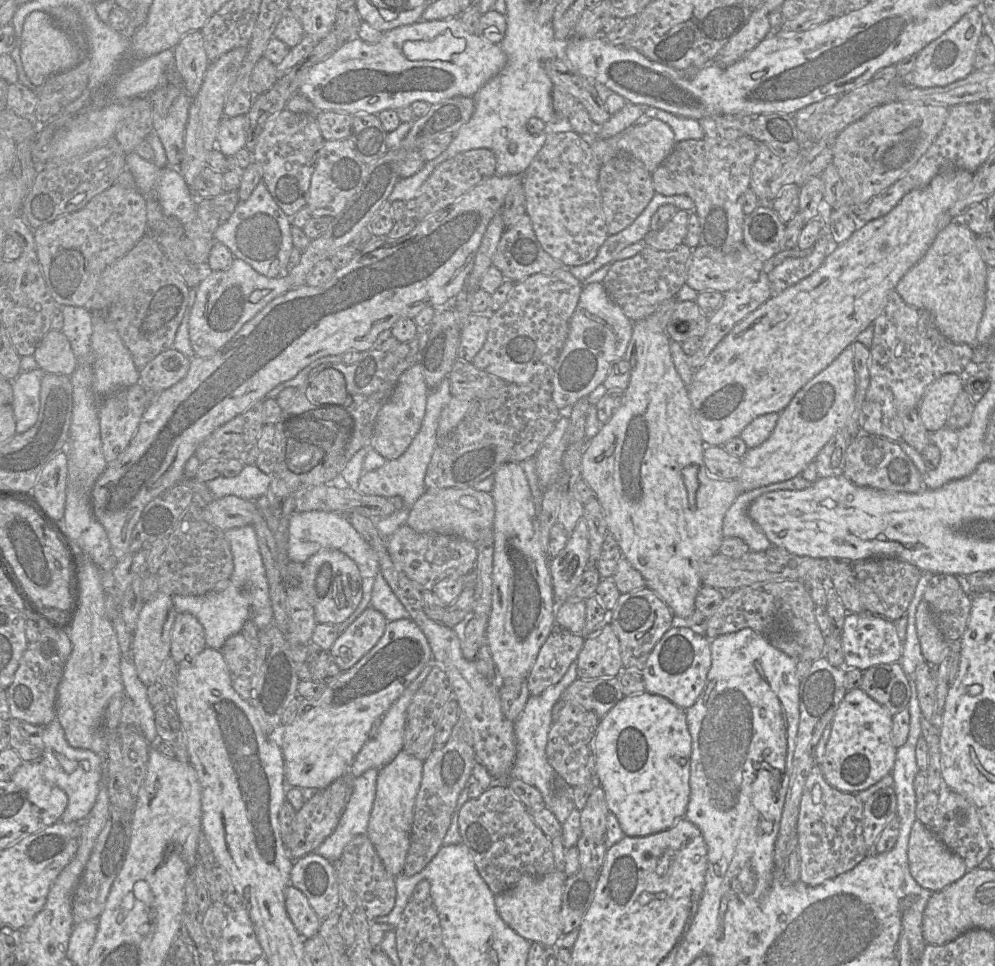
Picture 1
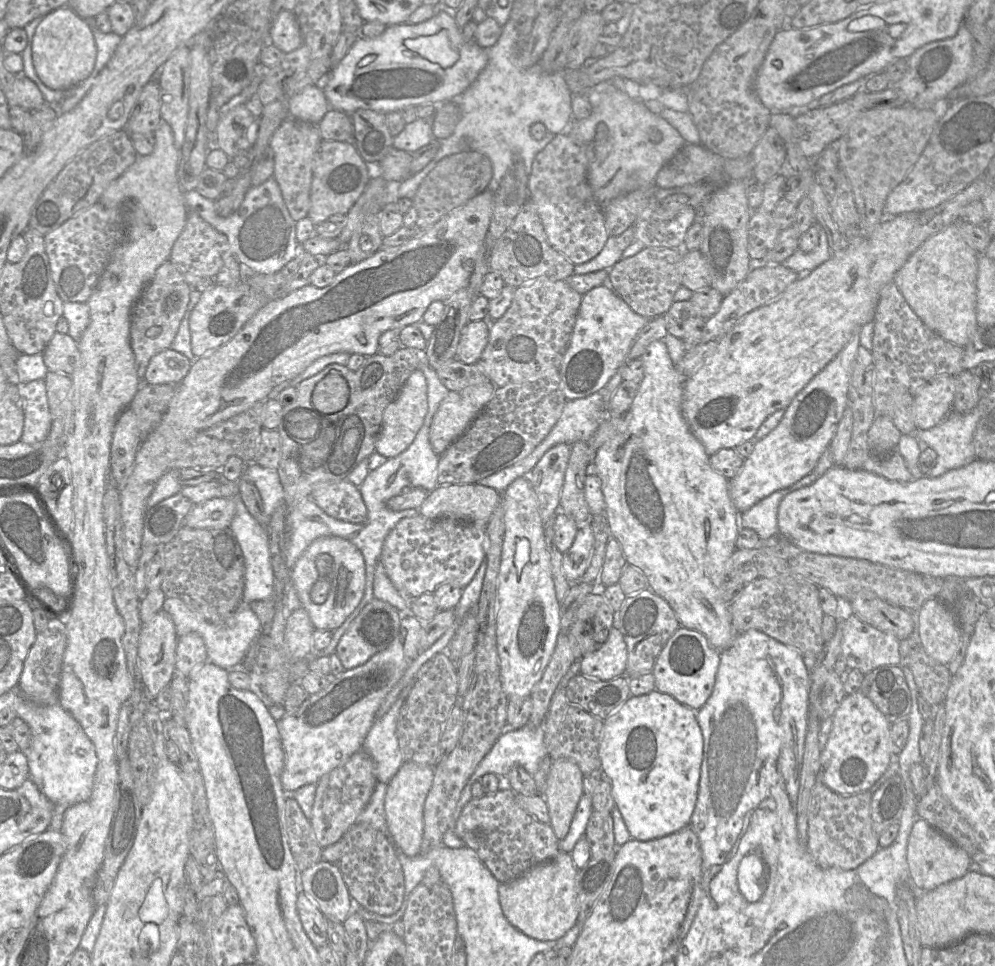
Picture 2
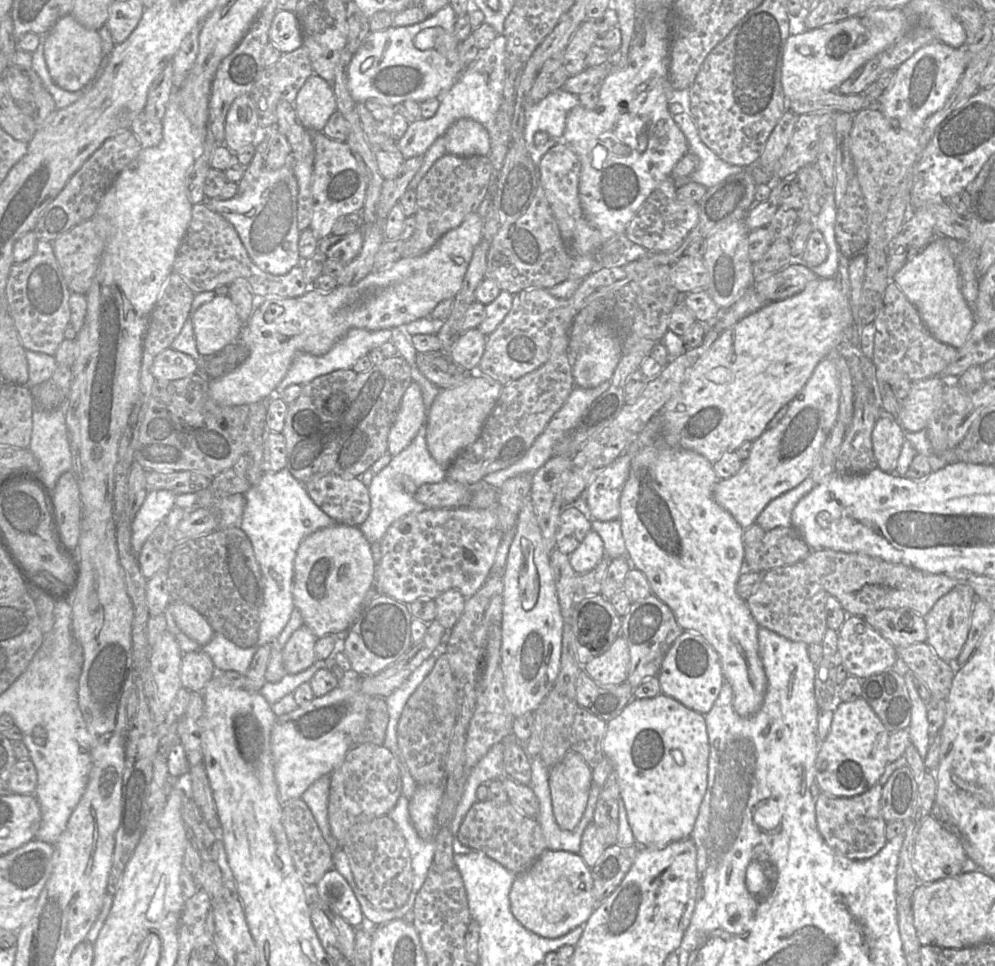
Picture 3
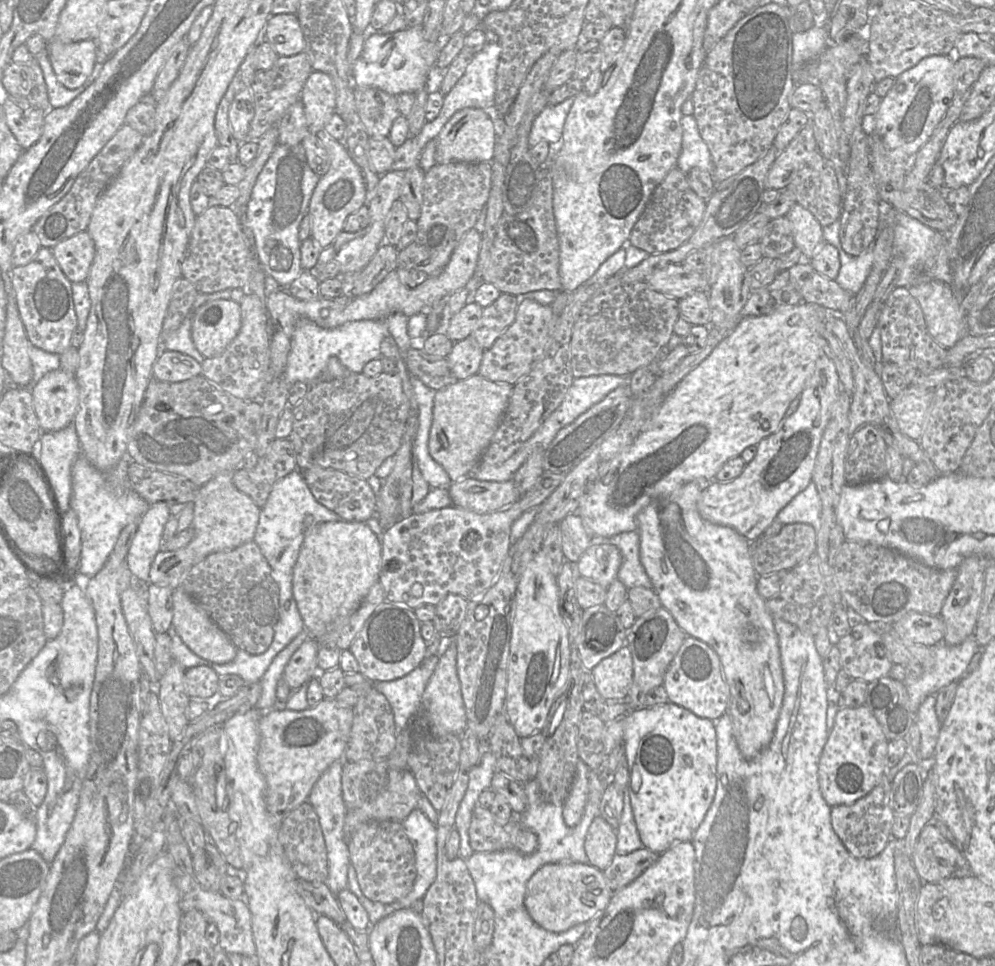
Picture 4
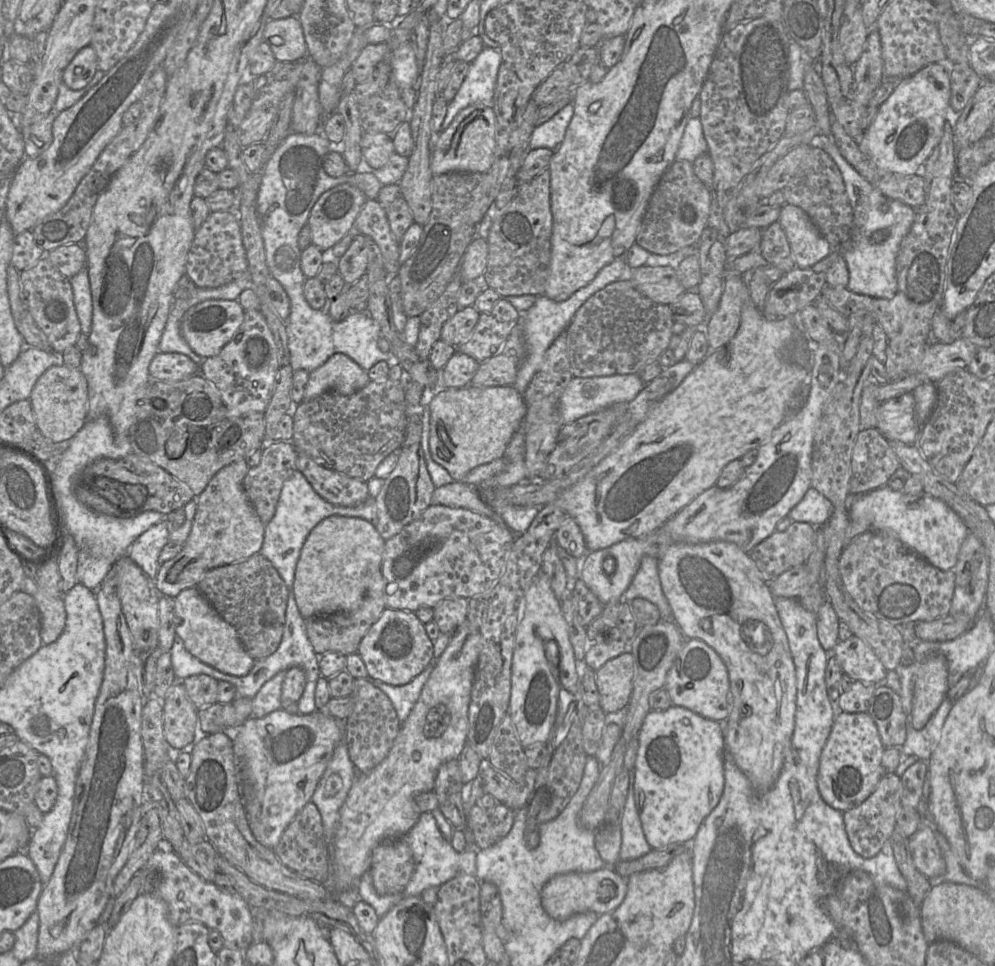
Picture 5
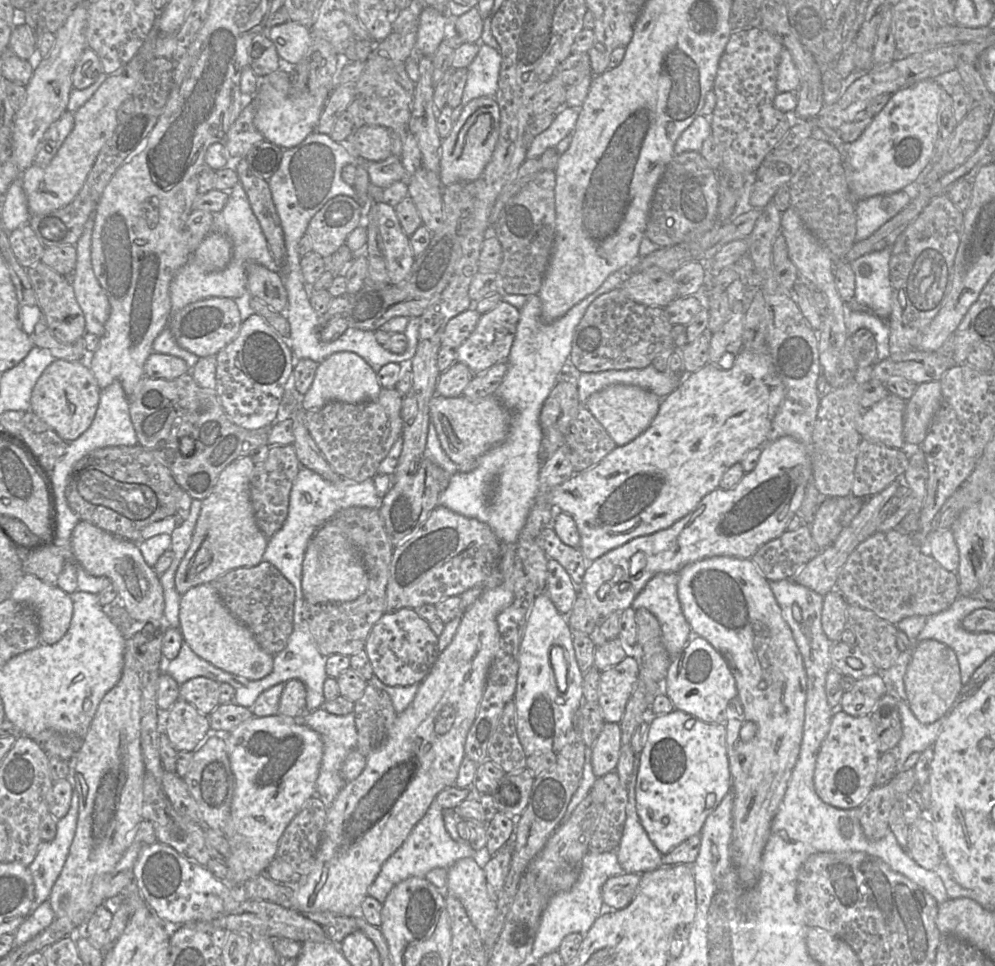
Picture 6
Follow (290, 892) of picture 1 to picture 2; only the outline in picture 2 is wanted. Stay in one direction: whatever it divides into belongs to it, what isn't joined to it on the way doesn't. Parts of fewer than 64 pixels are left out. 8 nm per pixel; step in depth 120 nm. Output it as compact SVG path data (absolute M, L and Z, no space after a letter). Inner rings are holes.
M304 891L298 893L296 907L303 929L313 945L316 948L328 945L327 919Z

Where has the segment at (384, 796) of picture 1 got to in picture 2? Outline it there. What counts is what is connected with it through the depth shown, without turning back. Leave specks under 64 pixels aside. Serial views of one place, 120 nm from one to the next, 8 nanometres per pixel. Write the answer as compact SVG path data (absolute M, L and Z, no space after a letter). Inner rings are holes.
M405 761L387 784L384 809L388 834L395 847L409 857L414 857L420 853L424 828L424 804L433 779L434 768Z

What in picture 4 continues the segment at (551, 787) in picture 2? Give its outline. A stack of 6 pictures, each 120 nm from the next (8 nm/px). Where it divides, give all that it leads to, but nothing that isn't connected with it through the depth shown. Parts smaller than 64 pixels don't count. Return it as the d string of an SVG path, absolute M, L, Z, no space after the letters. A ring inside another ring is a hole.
M579 758L569 794L562 807L563 820L569 827L578 824L582 818L589 793L588 772L588 766Z

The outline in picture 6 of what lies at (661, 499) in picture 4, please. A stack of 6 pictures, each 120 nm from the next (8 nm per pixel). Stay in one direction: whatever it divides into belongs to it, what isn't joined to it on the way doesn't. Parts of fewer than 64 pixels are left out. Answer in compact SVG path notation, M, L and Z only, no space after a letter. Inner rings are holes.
M717 556L686 565L679 572L677 592L693 634L705 638L727 661L742 705L741 715L729 719L725 726L734 790L733 863L743 885L750 888L759 875L762 855L800 747L807 690L803 658L769 581L751 559Z

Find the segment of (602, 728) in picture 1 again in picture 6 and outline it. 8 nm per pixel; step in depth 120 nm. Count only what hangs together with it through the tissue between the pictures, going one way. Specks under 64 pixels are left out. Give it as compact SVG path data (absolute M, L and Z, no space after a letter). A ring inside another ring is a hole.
M677 709L668 714L653 715L646 744L640 753L635 792L640 823L661 855L668 854L691 836L700 835L707 817L719 806L730 789L732 775L725 724L705 723Z

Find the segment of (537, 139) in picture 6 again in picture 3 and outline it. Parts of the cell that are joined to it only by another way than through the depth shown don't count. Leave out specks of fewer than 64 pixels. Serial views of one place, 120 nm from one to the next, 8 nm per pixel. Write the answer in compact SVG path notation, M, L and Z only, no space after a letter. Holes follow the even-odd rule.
M561 88L526 108L524 140L537 168L547 151L563 140L567 115L579 104L578 95ZM538 131L547 132L550 136L550 140L540 146L534 143L534 135Z

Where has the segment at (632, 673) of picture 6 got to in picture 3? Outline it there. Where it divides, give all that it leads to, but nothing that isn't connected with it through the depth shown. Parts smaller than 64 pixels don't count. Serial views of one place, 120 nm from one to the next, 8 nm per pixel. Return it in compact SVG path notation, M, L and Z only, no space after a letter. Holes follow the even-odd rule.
M619 635L607 651L583 665L583 671L601 686L627 681L630 654L625 639Z

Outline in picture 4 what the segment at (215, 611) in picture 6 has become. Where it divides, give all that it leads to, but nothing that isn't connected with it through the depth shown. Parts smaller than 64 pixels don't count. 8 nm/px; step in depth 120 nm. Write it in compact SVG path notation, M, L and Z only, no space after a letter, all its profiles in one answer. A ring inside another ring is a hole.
M182 588L173 591L172 625L183 642L198 656L210 662L225 664L234 660L237 648L228 635L211 619L208 613Z

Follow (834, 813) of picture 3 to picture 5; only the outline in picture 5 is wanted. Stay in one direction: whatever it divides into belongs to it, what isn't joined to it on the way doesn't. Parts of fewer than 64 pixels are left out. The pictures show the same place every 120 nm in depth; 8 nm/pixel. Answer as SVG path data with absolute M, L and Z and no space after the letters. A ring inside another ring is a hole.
M895 773L883 774L865 801L843 812L844 826L852 849L864 858L875 856L892 835L901 807L901 778Z

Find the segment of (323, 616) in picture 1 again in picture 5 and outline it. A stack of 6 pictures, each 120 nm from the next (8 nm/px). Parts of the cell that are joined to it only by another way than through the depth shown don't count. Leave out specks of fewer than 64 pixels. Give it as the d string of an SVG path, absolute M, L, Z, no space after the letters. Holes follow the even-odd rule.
M334 515L329 516L323 519L320 523L318 523L310 531L309 535L307 536L304 542L295 571L294 595L298 609L303 618L306 619L315 615L330 615L337 612L356 610L361 605L369 588L372 586L375 575L378 572L381 572L383 553L385 550L385 541L386 540L379 534L376 527L372 523L362 518Z

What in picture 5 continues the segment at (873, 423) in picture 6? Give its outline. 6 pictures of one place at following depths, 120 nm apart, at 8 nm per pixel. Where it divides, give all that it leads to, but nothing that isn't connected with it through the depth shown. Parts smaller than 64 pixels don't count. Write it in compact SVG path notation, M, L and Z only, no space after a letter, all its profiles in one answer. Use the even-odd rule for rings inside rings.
M911 392L882 403L877 411L877 427L889 441L916 444L921 426L915 418L915 400Z

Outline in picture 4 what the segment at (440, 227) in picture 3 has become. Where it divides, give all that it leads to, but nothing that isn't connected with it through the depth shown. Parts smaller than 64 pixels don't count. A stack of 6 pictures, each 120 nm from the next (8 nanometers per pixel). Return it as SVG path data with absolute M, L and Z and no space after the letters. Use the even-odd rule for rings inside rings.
M490 162L436 163L425 174L421 215L414 241L398 251L397 272L400 281L415 288L428 277L438 275L448 264L451 254L464 234L474 228L491 189Z

